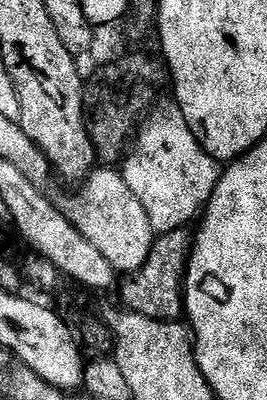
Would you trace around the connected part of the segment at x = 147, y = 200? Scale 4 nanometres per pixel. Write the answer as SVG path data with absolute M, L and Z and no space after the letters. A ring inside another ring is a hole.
M170 106L155 109L149 125L144 128L145 125L136 133L135 143L123 160L127 186L131 186L131 194L143 202L143 210L147 210L147 218L151 218L154 233L185 228L202 215L221 178L222 169L218 161L203 150L182 118L180 108Z

